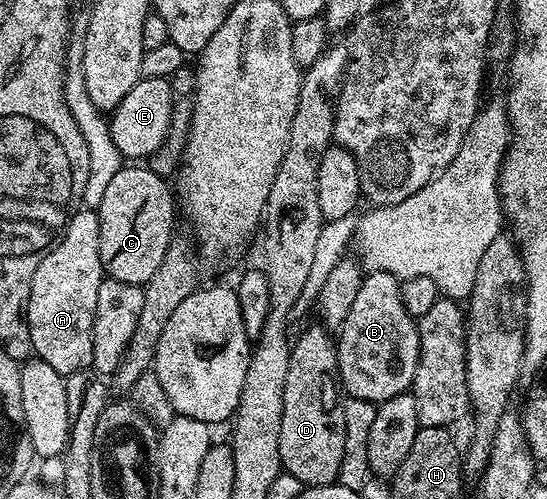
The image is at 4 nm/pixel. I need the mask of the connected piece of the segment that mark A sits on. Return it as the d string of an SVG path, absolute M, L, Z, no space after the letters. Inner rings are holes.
M82 206L70 213L60 239L36 266L26 311L33 355L48 362L63 378L85 372L92 365L96 294L100 294L103 279L98 214L95 209Z

